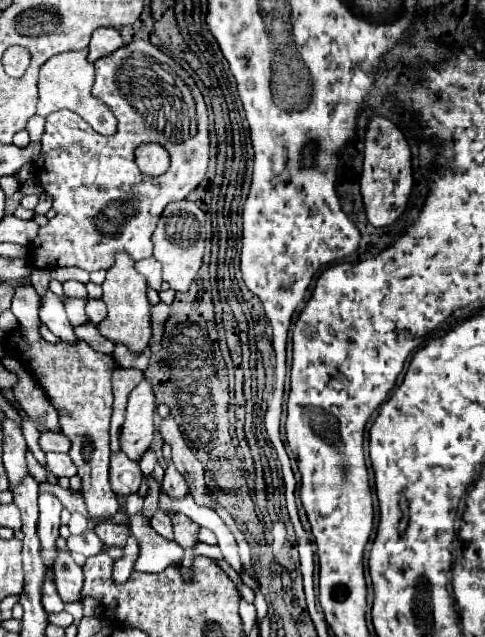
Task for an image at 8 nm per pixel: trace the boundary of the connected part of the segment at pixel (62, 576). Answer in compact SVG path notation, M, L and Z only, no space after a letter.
M58 550L52 574L54 574L54 586L64 602L80 600L80 590L84 584L82 568L72 560L72 556L66 550Z

